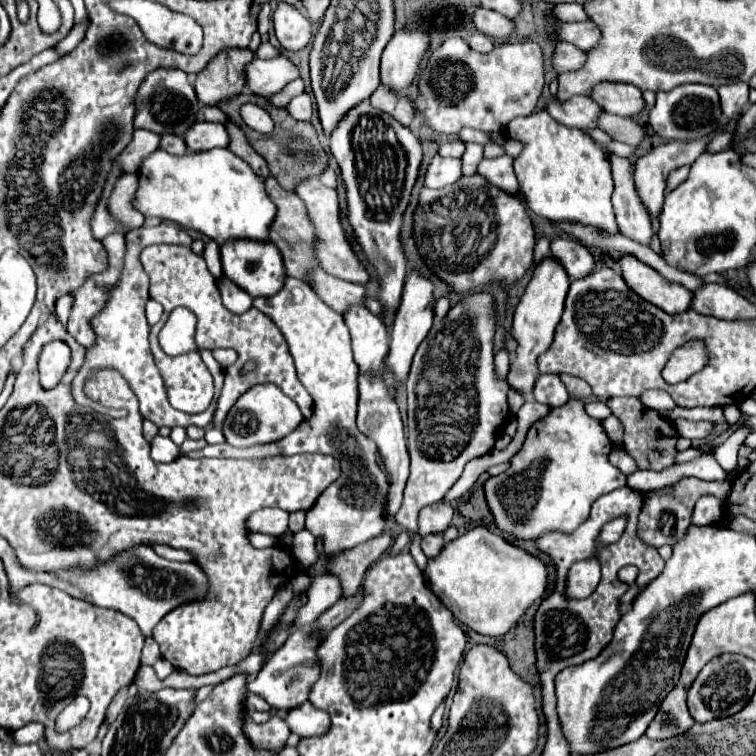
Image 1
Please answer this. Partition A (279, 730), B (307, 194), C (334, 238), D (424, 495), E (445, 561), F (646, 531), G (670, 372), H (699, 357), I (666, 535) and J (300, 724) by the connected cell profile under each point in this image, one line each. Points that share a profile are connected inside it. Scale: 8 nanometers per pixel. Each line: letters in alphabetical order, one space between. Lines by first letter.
A
B C
D
E
F I
G H
J

